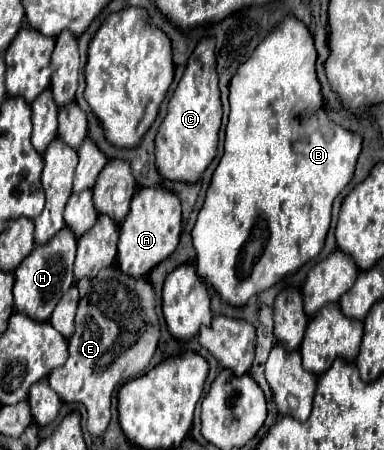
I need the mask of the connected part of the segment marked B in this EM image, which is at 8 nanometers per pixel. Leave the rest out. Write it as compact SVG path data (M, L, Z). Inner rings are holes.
M294 16L274 28L230 80L230 116L224 156L210 182L204 206L192 230L196 270L222 302L244 306L252 296L274 286L282 276L314 260L330 228L334 198L350 182L362 136L336 126L324 108L316 80L316 48L308 28Z

